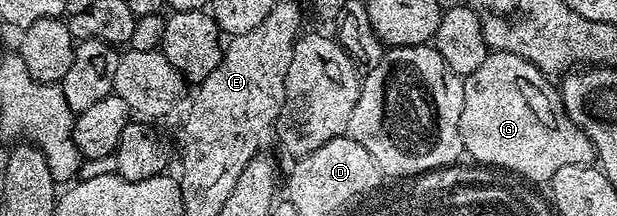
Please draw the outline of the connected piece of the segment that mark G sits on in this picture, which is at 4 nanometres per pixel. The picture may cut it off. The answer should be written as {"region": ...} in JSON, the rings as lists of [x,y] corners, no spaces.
{"region":[[[490,51],[484,65],[462,80],[464,105],[460,113],[460,133],[465,154],[470,154],[475,164],[513,173],[534,185],[549,184],[556,169],[564,169],[564,165],[593,164],[596,156],[592,141],[568,117],[559,88],[550,83],[553,82],[540,69],[536,69],[536,65],[518,55]]]}

